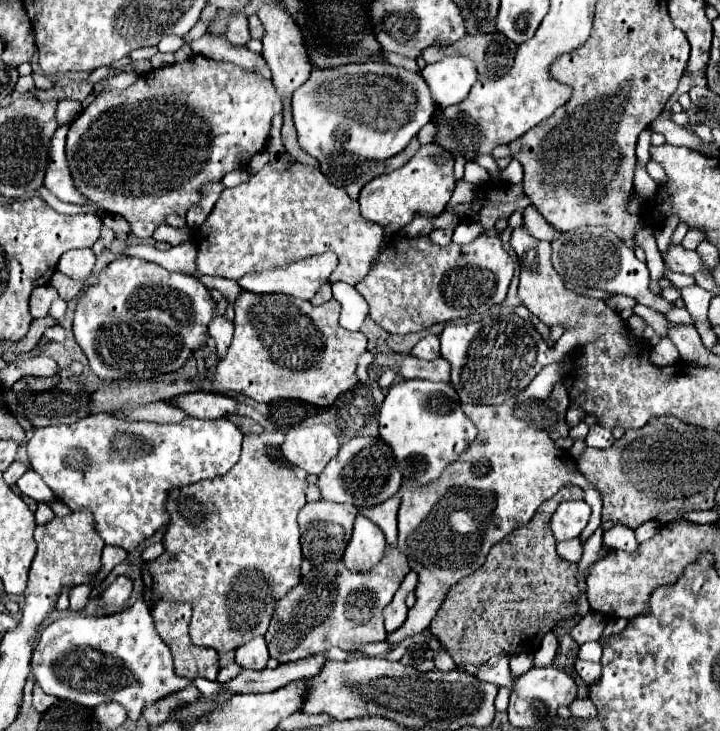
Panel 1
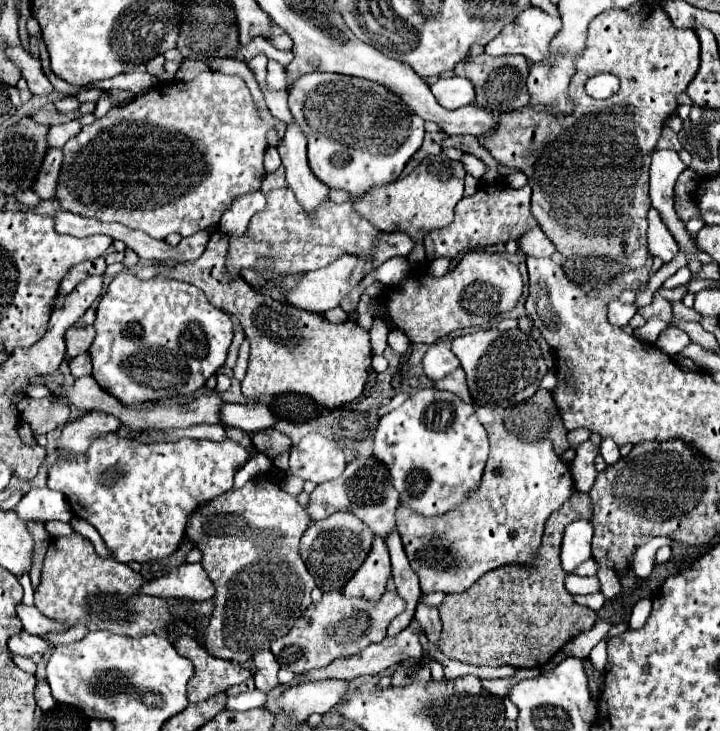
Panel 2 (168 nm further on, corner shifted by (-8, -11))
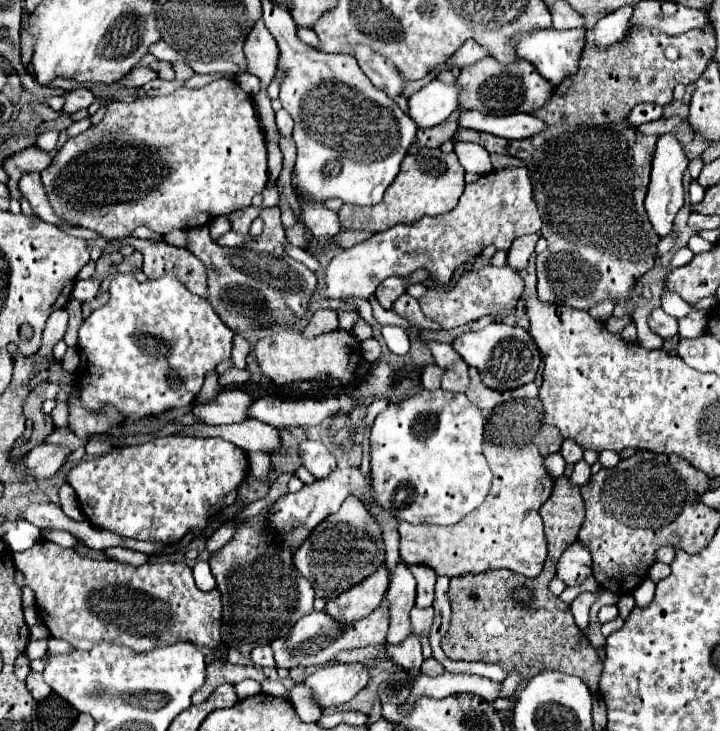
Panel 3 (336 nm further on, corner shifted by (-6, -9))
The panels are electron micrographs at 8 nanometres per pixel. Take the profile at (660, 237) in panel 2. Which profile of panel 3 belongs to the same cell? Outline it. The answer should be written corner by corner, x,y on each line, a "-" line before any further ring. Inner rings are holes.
665,133
657,139
657,151
655,151
655,157
653,157
651,183
649,183
649,191
647,191
647,197
645,197
645,209
647,209
649,221
653,223
659,237
665,237
671,231
673,219
685,203
683,173
687,169
687,163
689,163
689,159
687,159
687,155
685,155
685,151
683,151
683,147
681,147
681,143
677,141
675,135

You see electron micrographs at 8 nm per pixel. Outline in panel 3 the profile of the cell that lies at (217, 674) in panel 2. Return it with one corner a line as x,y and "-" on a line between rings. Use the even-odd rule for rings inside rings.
213,661
207,665
207,677
205,685
193,693
193,703
203,703
219,685
223,683
239,683
243,679
255,679
259,683
267,681
265,673
255,669
253,665
231,665
229,661

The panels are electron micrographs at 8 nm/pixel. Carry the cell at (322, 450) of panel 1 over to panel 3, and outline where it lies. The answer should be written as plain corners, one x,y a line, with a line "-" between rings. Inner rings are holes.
303,441
299,445
299,455
303,459
303,465
313,473
315,479
325,479
337,465
335,457
321,441

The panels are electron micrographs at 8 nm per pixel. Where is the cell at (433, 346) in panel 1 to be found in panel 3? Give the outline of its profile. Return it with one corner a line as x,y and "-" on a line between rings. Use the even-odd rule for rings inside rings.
457,361
451,369
445,371
443,381
441,381
441,389
453,391
453,393
465,393
469,387
469,373
467,373
467,365
465,361

